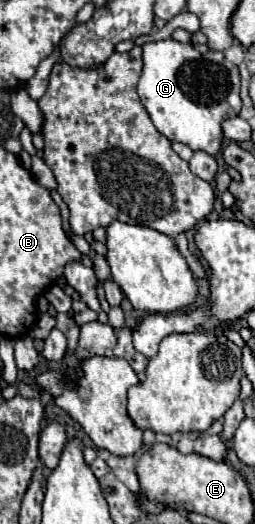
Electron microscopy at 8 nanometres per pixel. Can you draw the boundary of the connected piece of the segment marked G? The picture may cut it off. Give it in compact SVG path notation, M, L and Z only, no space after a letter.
M173 38L149 42L143 46L143 74L137 94L155 128L171 142L181 142L193 152L203 150L217 156L223 146L221 122L239 116L239 68L227 62L223 52L197 52L193 44L181 44Z

